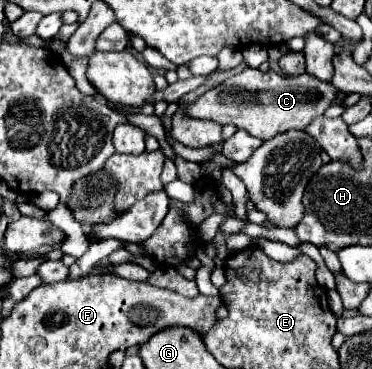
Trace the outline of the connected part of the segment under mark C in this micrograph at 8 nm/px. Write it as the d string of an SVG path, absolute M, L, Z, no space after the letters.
M244 69L240 75L228 77L224 83L212 87L194 105L186 107L190 117L210 119L220 125L232 123L238 129L248 131L250 135L266 141L290 129L306 129L316 115L322 115L326 107L336 99L338 91L320 79L310 79L308 73L288 79L288 75L278 73L260 73L254 69Z

